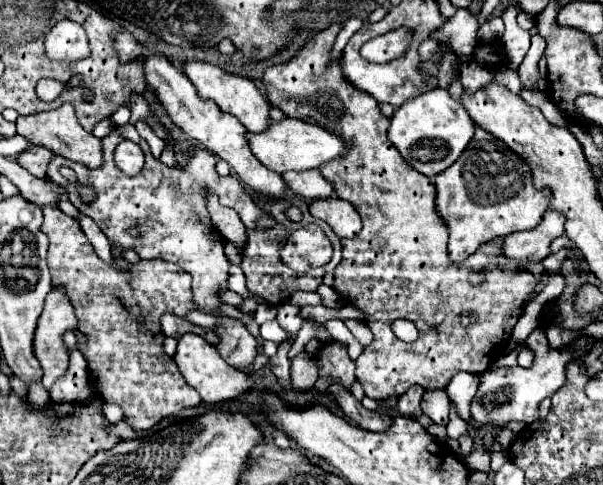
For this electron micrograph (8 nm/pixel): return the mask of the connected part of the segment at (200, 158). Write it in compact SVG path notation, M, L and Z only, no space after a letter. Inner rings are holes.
M131 124L115 126L109 136L101 138L101 144L103 144L103 166L101 168L89 170L85 164L53 154L49 168L47 168L49 180L61 184L63 188L69 188L69 200L83 214L91 216L97 222L97 226L105 232L111 244L121 244L123 250L131 248L143 260L161 258L161 260L175 262L181 270L189 272L193 276L193 302L197 310L217 318L219 322L219 326L213 332L219 338L217 350L221 358L229 366L245 372L247 368L253 366L253 360L259 354L259 350L257 350L255 338L249 334L249 330L245 328L241 320L219 314L219 308L223 306L221 292L227 290L231 262L227 260L223 252L225 238L221 238L221 234L211 224L207 202L209 202L209 196L215 194L223 206L229 206L239 214L239 218L247 224L247 228L259 228L257 220L263 216L271 216L271 214L257 208L251 194L245 192L245 188L241 186L237 178L219 176L215 170L217 158L203 148L189 148L187 150L189 158L185 166L181 166L179 162L175 166L167 166L159 158L155 158L151 152L147 152L145 168L141 170L141 174L125 176L113 164L113 150L121 140L133 140L135 144L141 146L143 152L145 152L145 146L149 146L141 140L135 126ZM59 166L73 168L77 174L77 182L67 182L63 176L57 176ZM79 186L93 186L95 200L89 204L83 202L79 194ZM135 228L143 228L143 230L135 230Z

